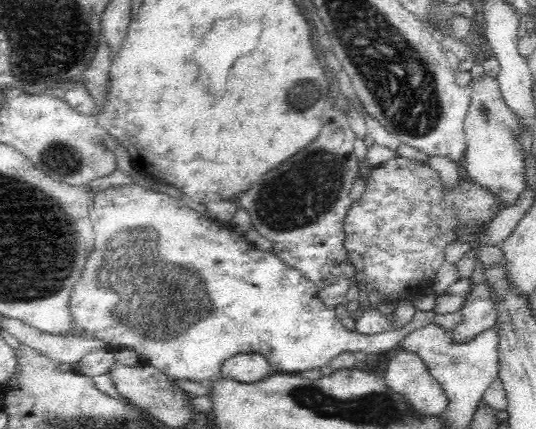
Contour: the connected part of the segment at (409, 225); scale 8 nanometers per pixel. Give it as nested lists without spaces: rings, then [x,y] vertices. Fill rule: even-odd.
[[[400,156],[372,168],[368,174],[366,189],[362,197],[350,206],[344,222],[346,250],[349,254],[348,259],[354,264],[359,287],[365,283],[371,294],[378,294],[384,298],[394,299],[400,296],[401,292],[410,292],[412,296],[420,290],[419,282],[423,276],[431,281],[429,286],[433,284],[438,265],[445,261],[444,245],[452,239],[452,229],[456,227],[458,219],[469,223],[476,233],[481,230],[482,225],[491,221],[494,213],[503,211],[496,206],[494,198],[488,192],[469,178],[461,179],[453,194],[442,197],[438,176],[432,168]]]

